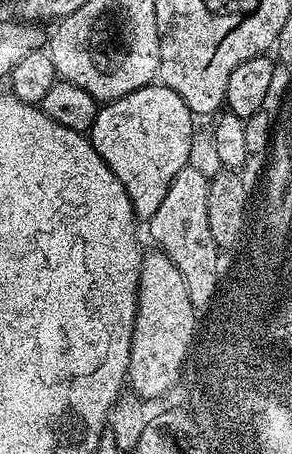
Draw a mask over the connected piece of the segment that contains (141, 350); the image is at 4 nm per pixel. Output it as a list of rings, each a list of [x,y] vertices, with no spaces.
[[[160,251],[152,252],[146,252],[141,262],[137,314],[131,339],[133,359],[129,362],[127,385],[143,400],[153,403],[157,401],[156,397],[174,392],[173,380],[189,344],[191,321],[188,309],[195,298],[187,293],[177,270],[169,263],[169,256]]]

